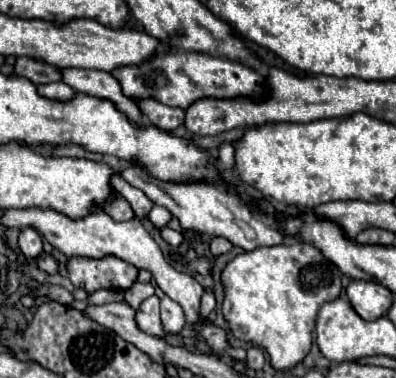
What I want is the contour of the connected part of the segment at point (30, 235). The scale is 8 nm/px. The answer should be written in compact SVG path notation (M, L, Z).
M32 227L22 229L20 239L18 239L18 247L20 247L24 257L28 257L28 259L38 257L42 253L42 237L40 237L40 233L36 229L32 229Z

